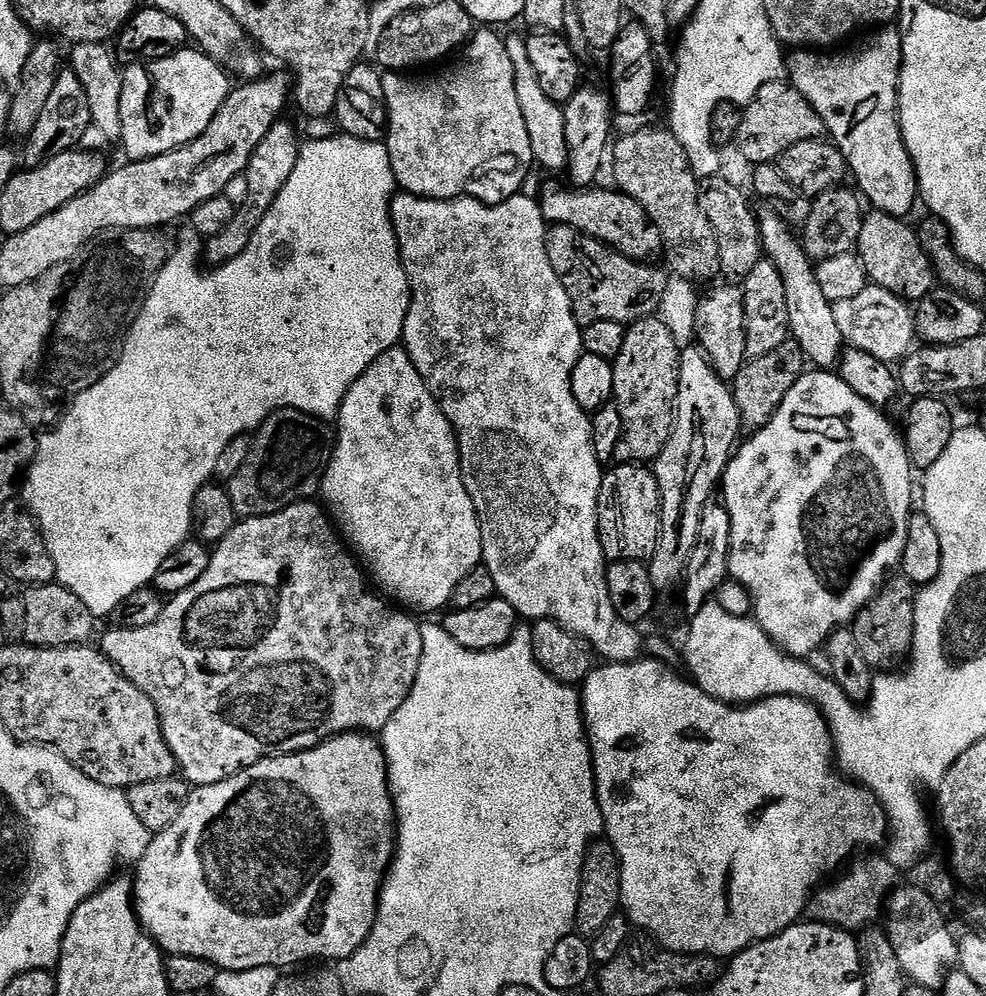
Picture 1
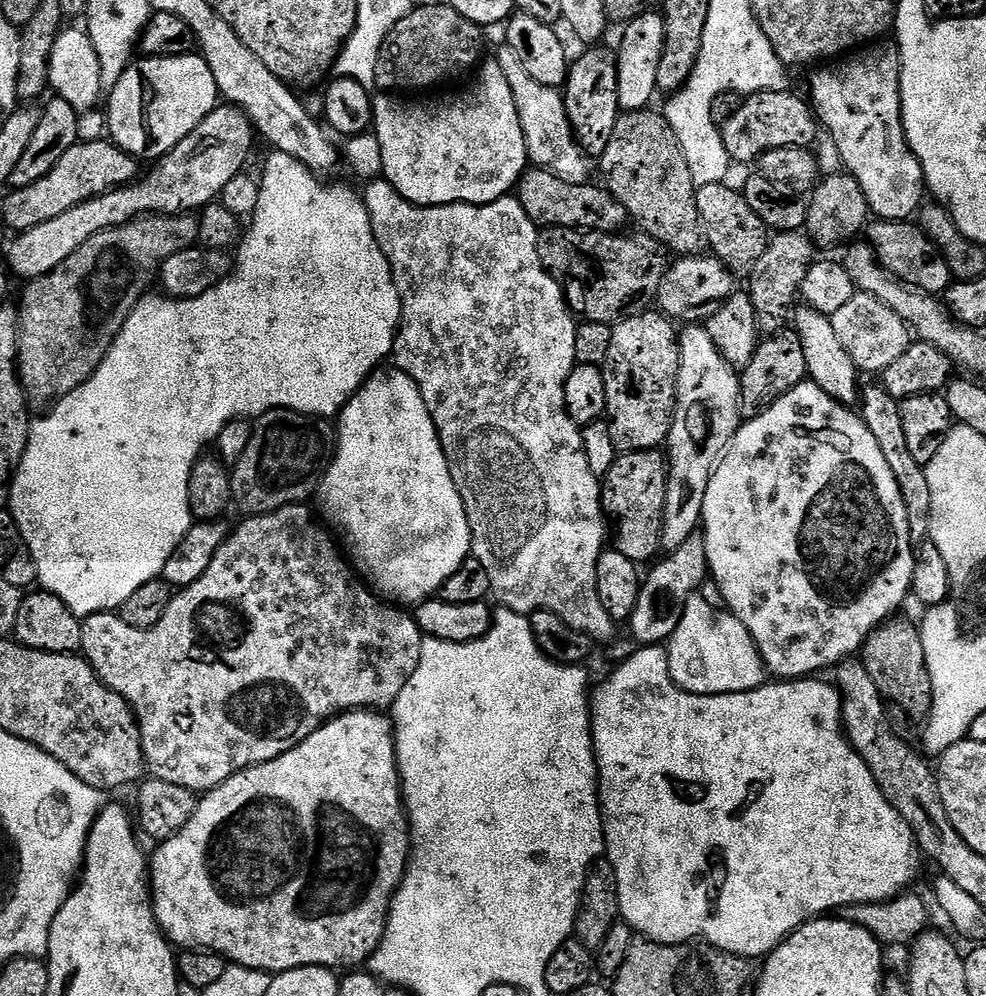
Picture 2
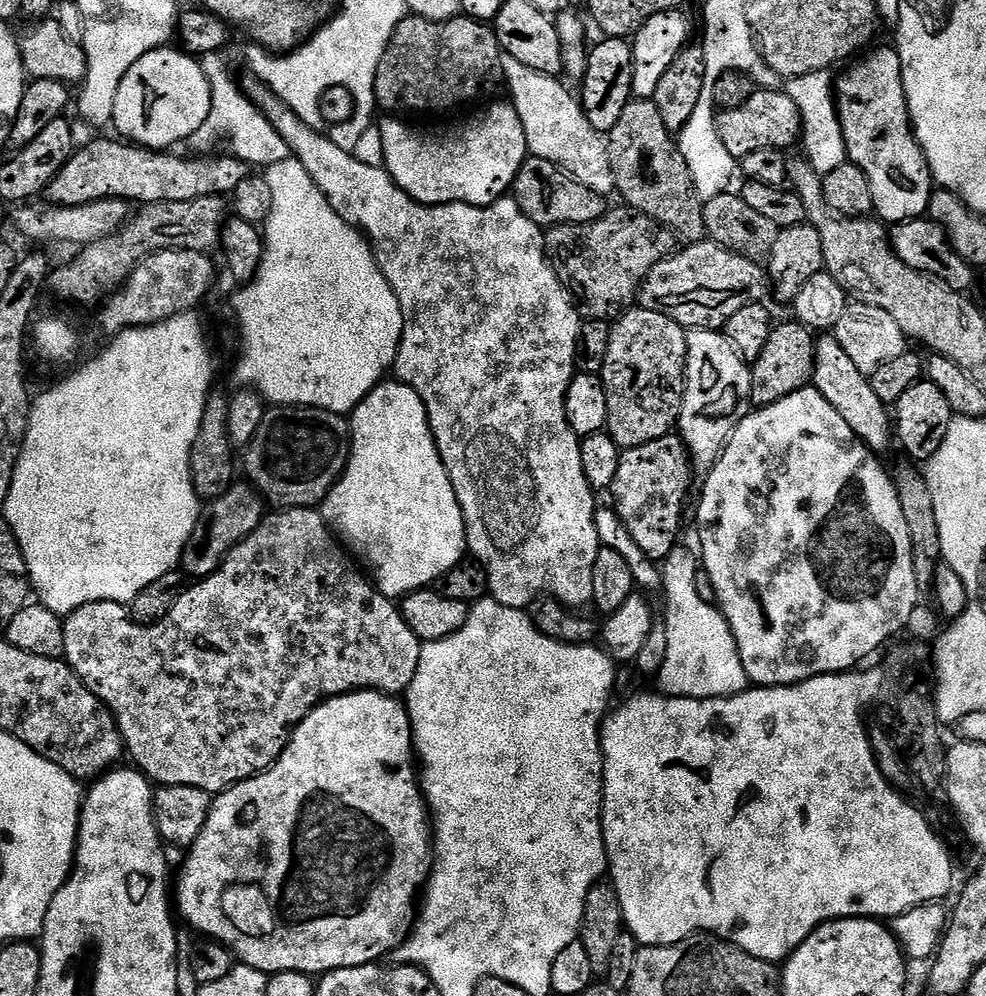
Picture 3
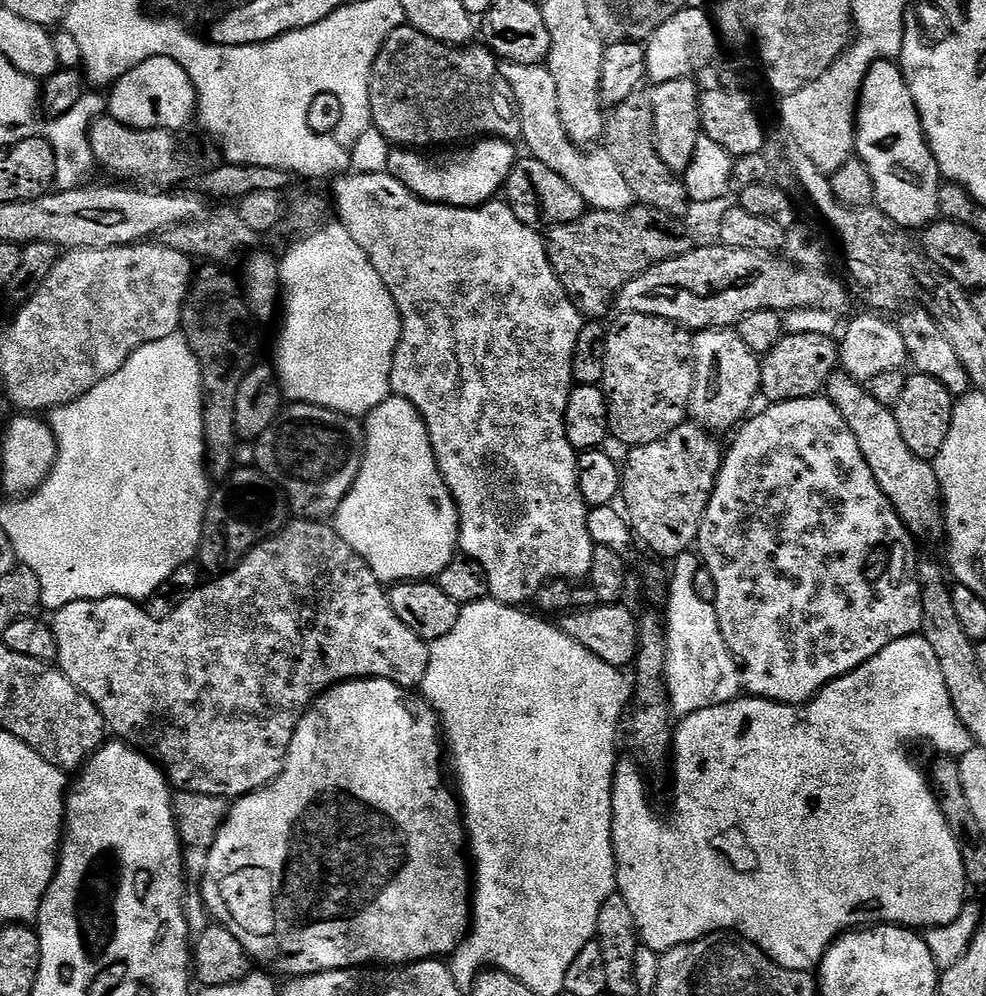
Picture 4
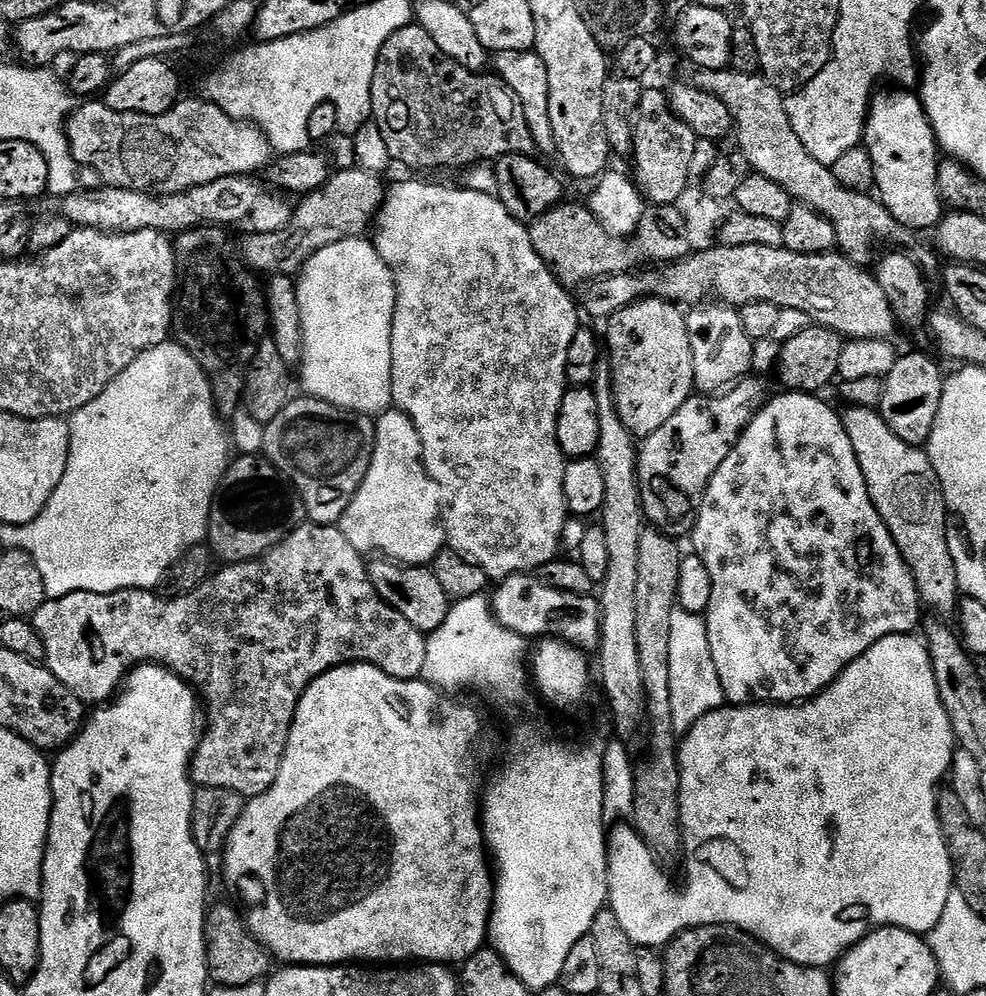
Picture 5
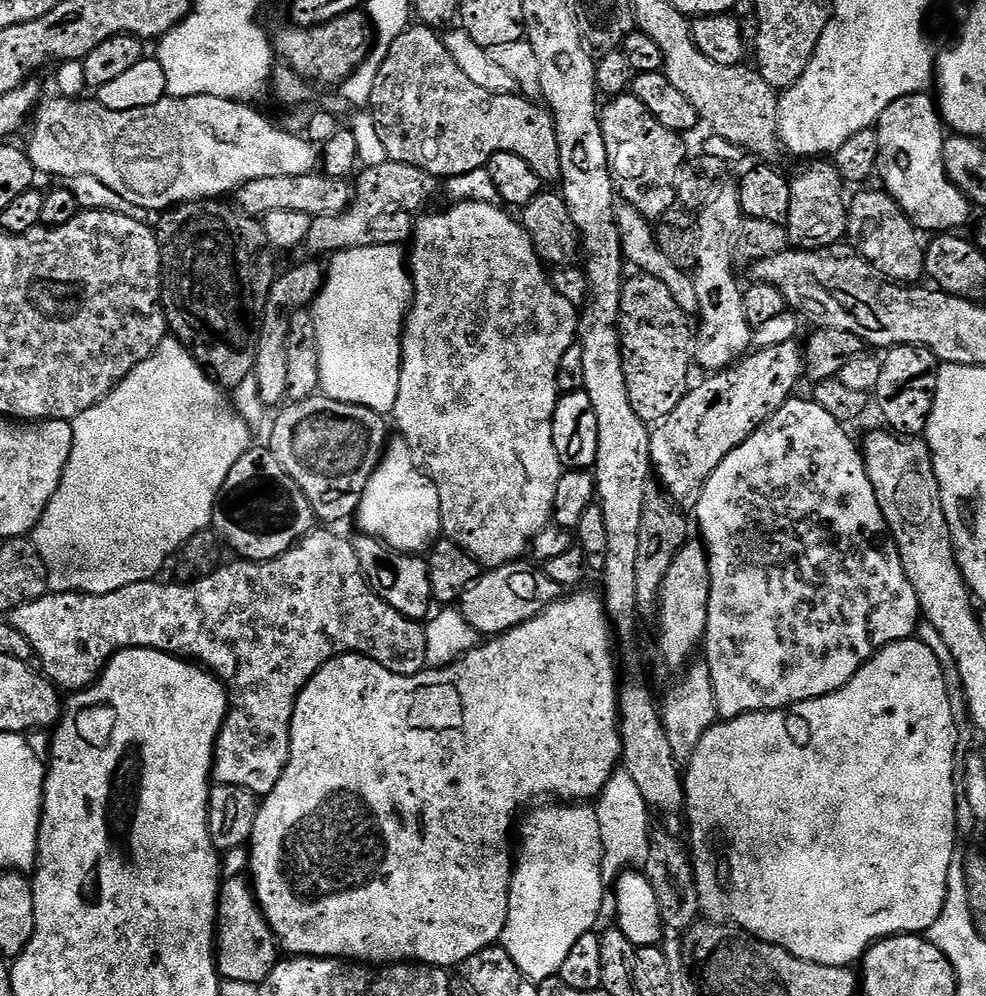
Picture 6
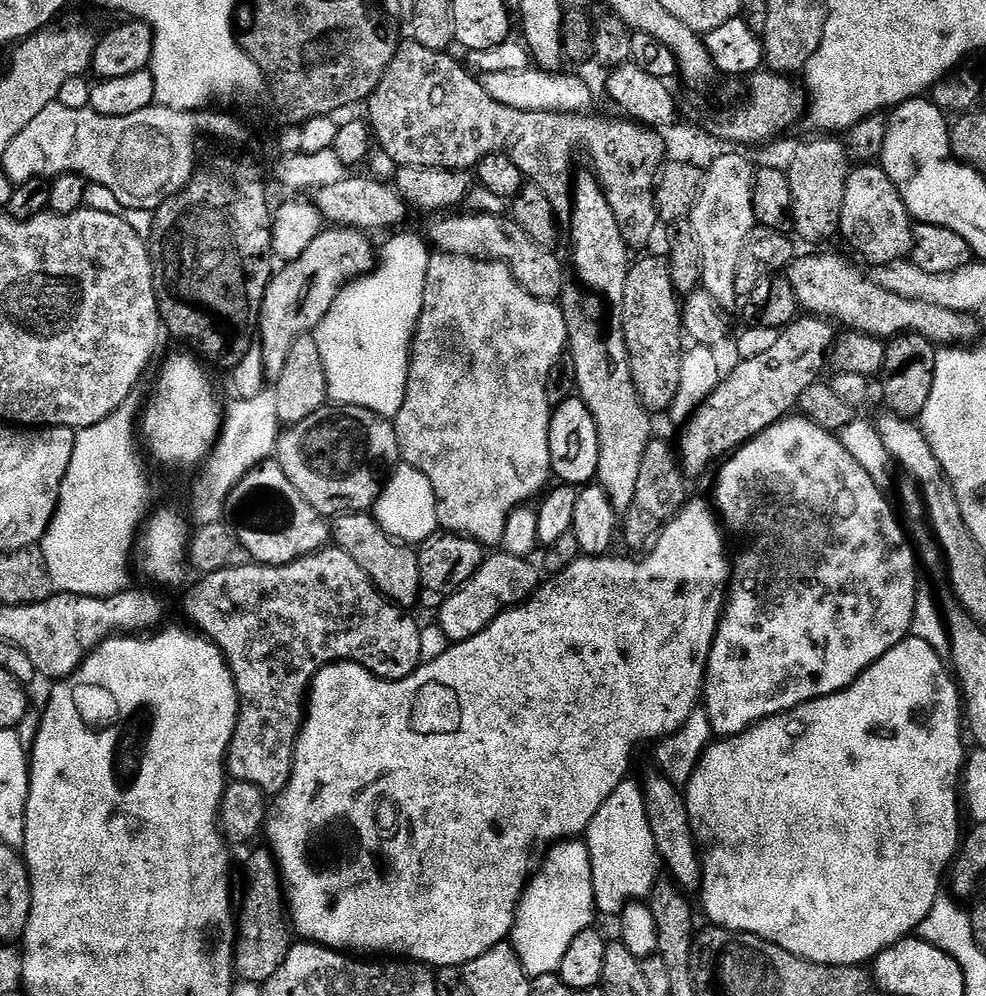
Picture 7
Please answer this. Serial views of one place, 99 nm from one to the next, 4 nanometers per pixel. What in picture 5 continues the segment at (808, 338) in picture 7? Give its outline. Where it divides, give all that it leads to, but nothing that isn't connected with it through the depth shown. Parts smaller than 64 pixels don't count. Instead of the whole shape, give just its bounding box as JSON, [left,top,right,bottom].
[636,379,765,538]

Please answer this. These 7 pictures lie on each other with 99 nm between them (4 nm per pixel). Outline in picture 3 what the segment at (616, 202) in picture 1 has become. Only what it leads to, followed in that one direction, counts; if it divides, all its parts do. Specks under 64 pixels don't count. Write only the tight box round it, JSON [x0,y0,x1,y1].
[510,155,606,230]

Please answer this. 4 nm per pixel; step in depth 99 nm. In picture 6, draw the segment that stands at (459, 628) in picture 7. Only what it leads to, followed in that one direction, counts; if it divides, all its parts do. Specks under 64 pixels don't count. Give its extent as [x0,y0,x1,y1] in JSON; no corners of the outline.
[459,563,561,638]

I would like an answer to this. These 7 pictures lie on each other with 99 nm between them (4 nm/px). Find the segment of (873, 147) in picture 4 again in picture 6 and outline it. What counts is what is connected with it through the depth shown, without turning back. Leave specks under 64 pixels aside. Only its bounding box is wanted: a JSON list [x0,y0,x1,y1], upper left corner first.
[875,92,968,234]

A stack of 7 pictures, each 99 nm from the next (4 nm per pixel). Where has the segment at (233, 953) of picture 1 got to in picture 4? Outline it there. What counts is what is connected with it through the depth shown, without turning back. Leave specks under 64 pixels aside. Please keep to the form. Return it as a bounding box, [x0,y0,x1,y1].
[200,680,470,978]

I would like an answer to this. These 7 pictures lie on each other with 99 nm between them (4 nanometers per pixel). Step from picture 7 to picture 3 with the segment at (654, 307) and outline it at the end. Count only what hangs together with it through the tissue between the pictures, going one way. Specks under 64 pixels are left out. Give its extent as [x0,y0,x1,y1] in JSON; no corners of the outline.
[602,306,688,448]

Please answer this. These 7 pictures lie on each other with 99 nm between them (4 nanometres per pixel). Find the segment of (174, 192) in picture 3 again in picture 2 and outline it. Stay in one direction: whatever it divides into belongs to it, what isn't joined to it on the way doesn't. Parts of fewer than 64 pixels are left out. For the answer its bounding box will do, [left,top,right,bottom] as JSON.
[4,139,137,234]

